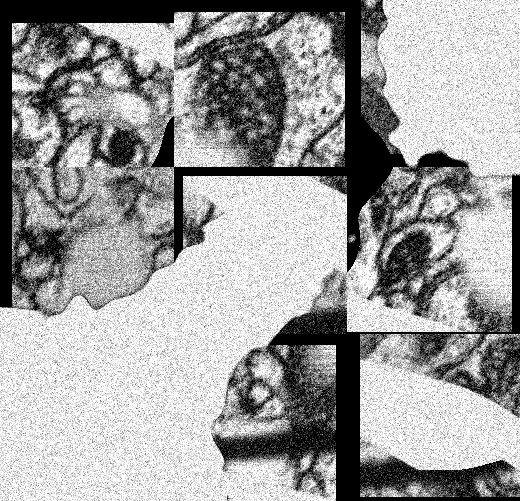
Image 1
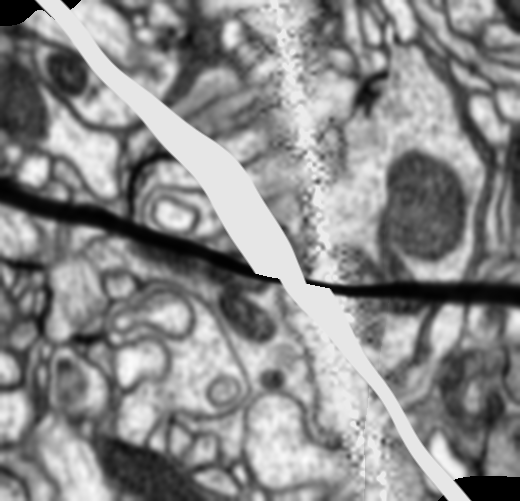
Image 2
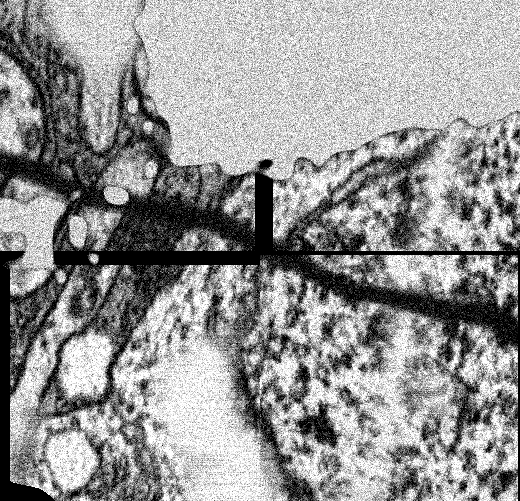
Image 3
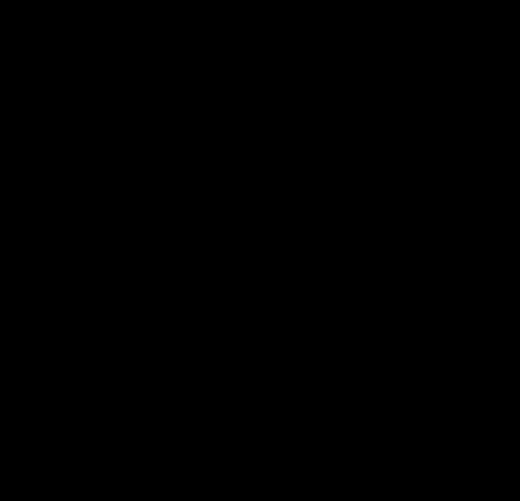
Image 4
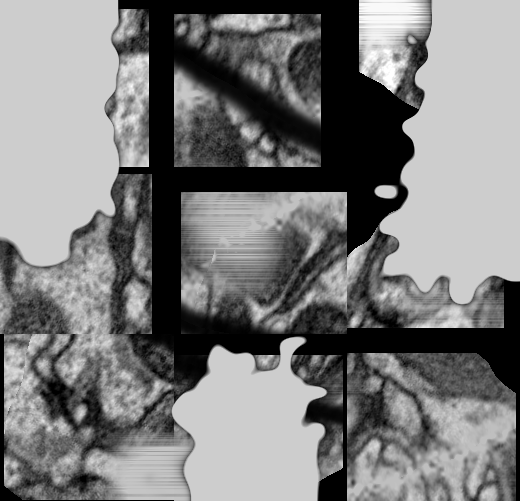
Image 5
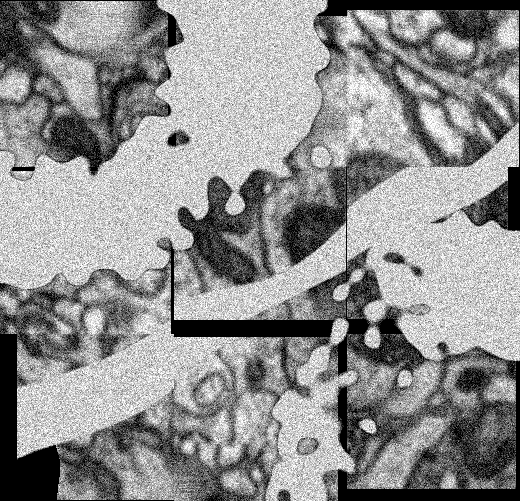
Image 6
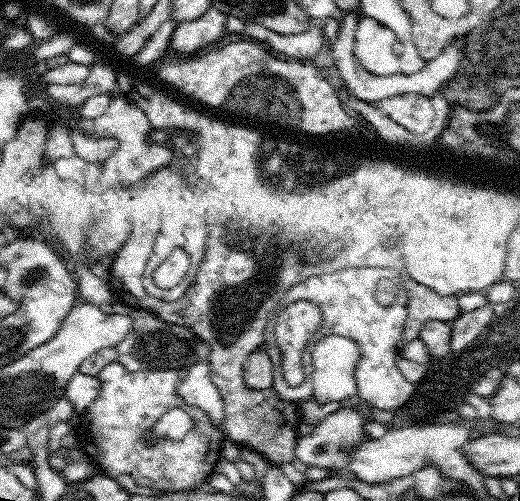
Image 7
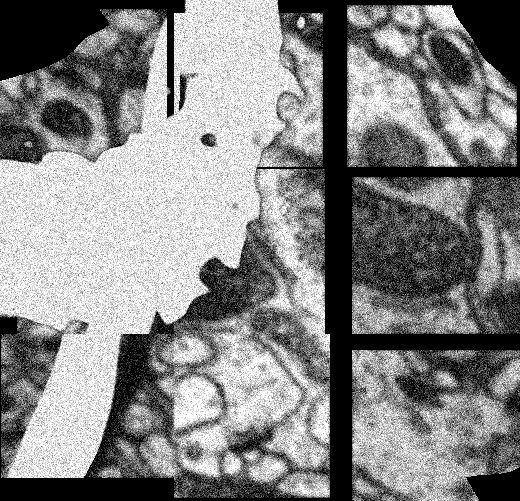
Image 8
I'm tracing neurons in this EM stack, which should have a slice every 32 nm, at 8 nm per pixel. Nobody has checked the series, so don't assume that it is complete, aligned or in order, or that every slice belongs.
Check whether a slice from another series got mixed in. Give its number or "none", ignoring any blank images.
3

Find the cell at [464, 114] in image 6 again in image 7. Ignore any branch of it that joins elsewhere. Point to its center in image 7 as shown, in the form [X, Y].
[190, 6]

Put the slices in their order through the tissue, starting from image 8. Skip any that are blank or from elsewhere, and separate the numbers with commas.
8, 5, 1, 7, 2, 6

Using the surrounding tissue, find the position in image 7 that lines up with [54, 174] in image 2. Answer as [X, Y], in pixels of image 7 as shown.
[89, 374]

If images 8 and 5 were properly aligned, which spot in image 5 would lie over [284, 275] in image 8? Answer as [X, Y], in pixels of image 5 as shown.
[283, 303]

